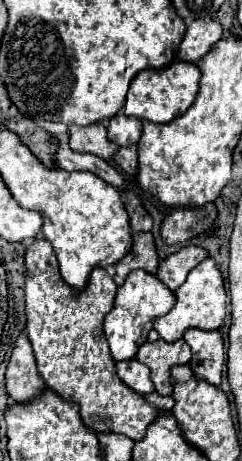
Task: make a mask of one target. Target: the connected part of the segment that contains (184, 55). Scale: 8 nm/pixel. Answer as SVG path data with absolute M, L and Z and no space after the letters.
M195 19L187 31L185 37L179 45L177 51L177 59L179 61L189 61L195 63L199 61L213 43L217 43L221 39L221 25L217 21L203 21L203 19Z

